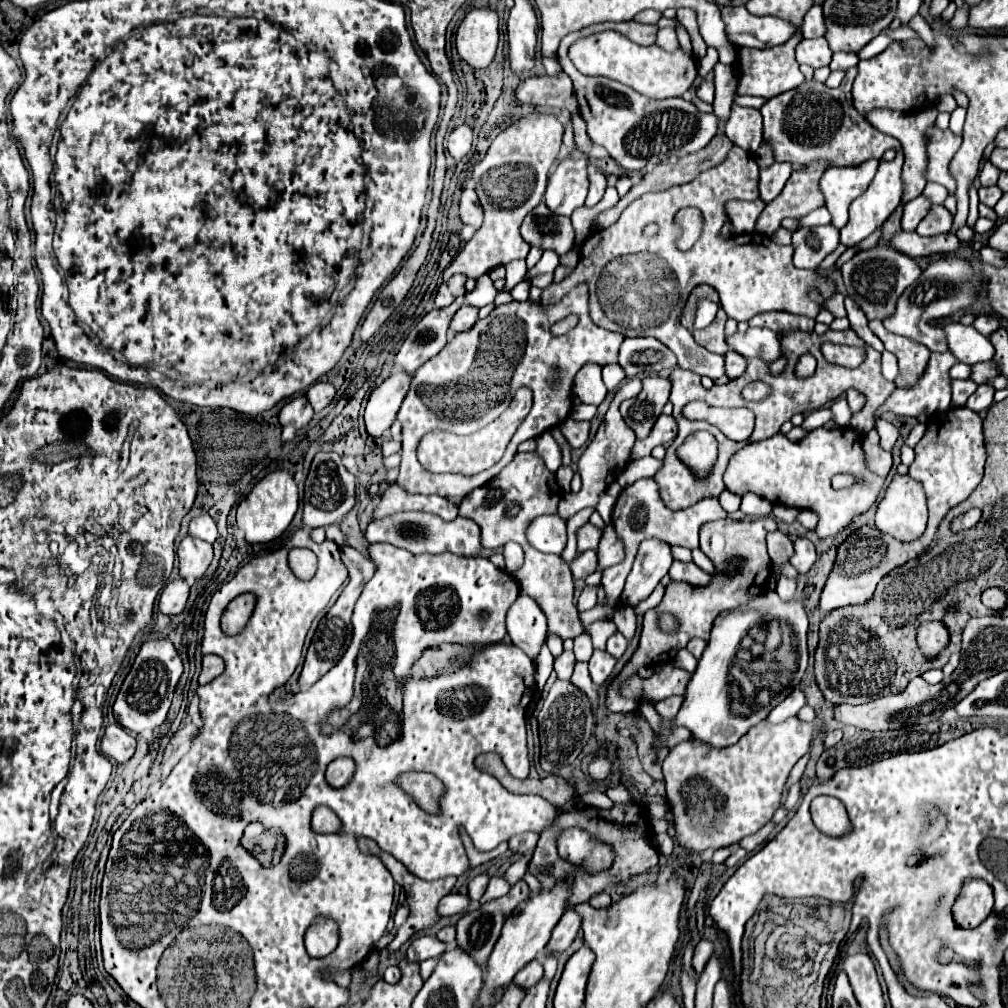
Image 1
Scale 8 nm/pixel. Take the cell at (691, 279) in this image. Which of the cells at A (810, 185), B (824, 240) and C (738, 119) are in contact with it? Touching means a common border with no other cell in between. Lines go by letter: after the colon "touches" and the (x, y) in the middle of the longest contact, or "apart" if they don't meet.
A: touches (762, 234)
B: touches (795, 265)
C: touches (743, 148)

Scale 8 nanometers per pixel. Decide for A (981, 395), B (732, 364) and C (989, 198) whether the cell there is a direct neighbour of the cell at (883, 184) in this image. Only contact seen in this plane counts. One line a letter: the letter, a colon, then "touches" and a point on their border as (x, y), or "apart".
A: apart
B: apart
C: apart

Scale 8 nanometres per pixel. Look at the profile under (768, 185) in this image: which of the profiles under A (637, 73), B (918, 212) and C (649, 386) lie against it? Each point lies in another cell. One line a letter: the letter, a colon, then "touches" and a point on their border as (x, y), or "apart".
A: apart
B: apart
C: apart

